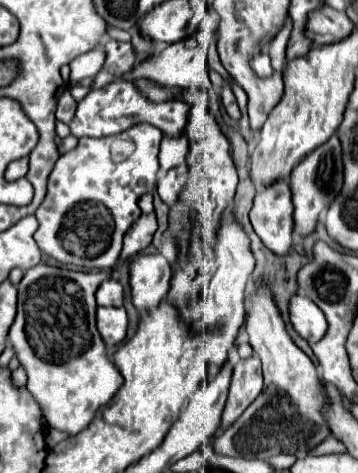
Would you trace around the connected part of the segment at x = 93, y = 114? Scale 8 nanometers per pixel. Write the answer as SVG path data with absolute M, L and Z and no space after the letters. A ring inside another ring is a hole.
M116 80L110 86L92 88L78 102L76 114L74 114L72 122L70 122L70 134L76 136L76 138L84 138L84 136L98 138L98 136L110 136L110 134L118 134L122 130L128 130L136 122L148 122L148 124L160 128L162 134L168 134L168 136L174 138L186 126L188 110L190 110L190 106L184 100L172 100L172 102L154 104L154 102L146 100L132 82Z

